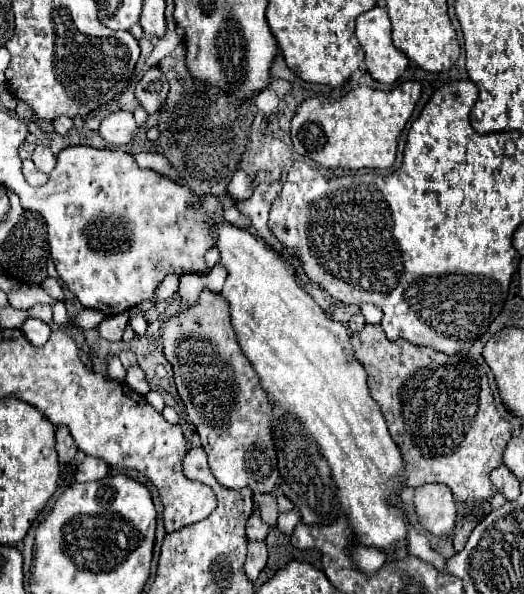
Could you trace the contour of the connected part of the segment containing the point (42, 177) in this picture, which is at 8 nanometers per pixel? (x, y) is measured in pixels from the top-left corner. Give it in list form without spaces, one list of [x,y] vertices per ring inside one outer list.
[[[26,159],[26,161],[22,163],[22,171],[24,171],[24,177],[26,177],[26,181],[28,181],[30,185],[44,185],[44,183],[48,181],[48,175],[42,173],[42,171],[38,171],[38,169],[34,167],[32,159]]]

